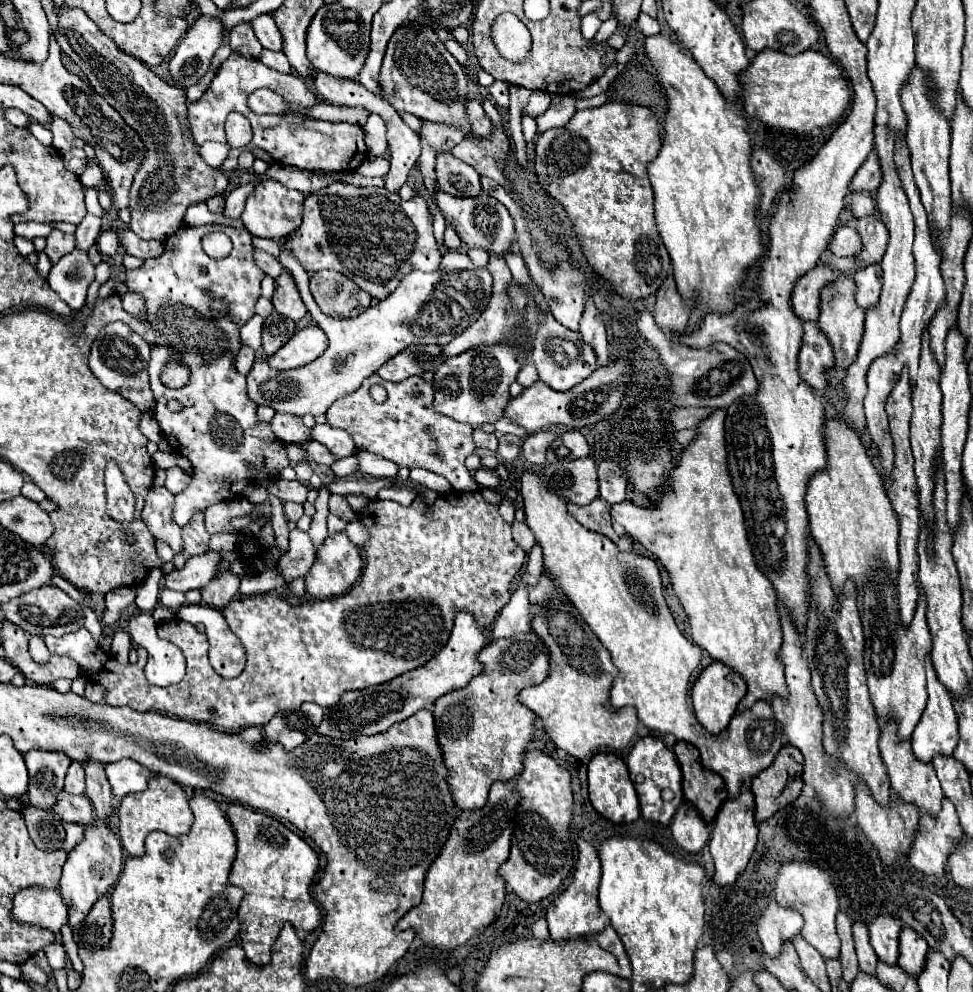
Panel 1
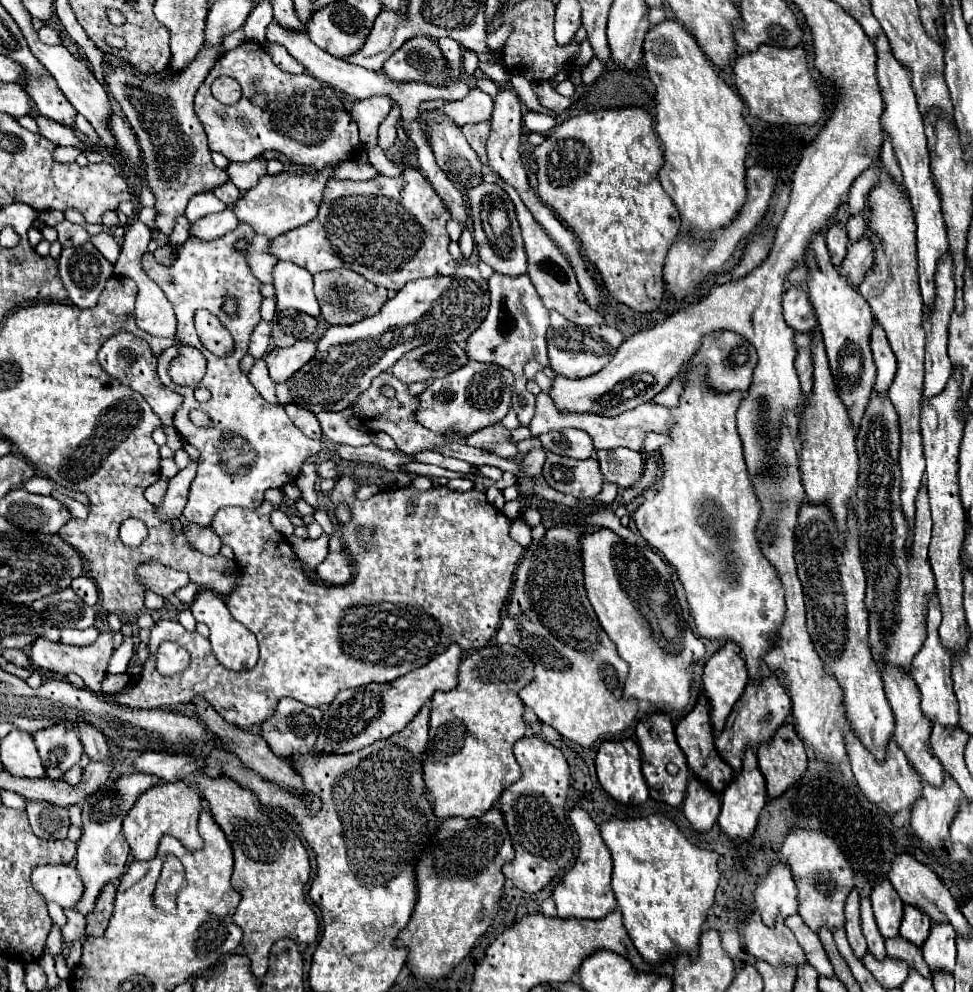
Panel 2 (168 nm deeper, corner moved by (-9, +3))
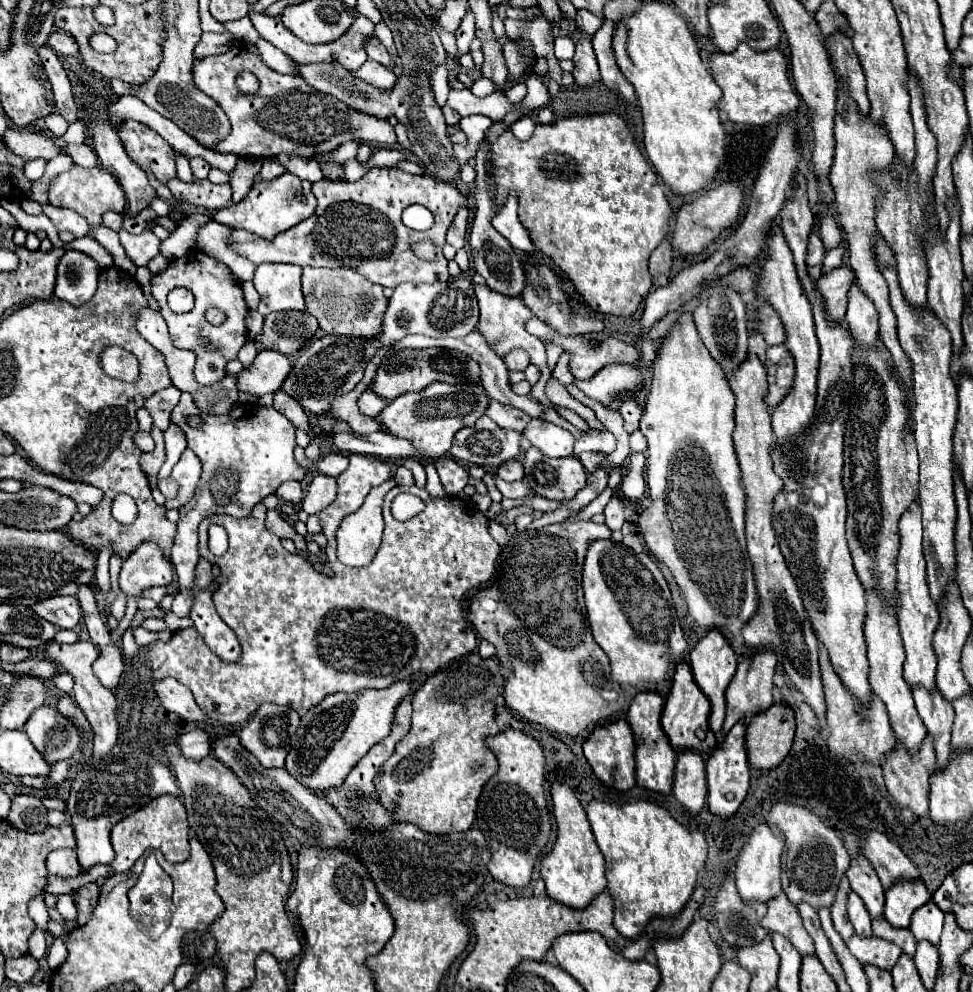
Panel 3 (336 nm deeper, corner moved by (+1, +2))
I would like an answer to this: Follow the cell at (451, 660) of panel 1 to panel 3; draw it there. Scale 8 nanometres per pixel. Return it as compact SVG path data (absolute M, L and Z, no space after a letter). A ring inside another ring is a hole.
M403 680L385 690L361 690L353 694L339 692L335 696L327 696L325 700L321 700L321 704L309 708L301 716L301 724L291 742L291 750L287 752L287 758L285 758L285 770L315 794L341 786L347 774L351 772L351 768L369 752L369 748L375 746L379 740L383 740L391 732L395 708L403 698L409 696L409 690L411 690L411 680Z

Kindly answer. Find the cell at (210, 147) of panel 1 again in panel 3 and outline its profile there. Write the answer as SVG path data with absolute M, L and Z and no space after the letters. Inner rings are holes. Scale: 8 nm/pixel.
M189 158L189 164L191 164L191 172L195 178L207 178L211 166L203 158Z

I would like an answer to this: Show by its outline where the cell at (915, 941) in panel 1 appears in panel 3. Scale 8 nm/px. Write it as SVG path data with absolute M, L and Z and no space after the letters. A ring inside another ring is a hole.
M897 880L885 892L885 920L897 928L909 928L913 912L929 902L931 894L927 892L921 880Z

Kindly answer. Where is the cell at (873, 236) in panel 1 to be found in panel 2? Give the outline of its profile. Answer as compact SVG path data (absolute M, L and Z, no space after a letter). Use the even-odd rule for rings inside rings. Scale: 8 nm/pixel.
M865 235L859 241L849 245L847 257L845 257L843 265L841 265L841 271L857 287L863 281L865 271L871 269L873 261L875 261L875 247L873 247L873 241L869 239L869 235Z

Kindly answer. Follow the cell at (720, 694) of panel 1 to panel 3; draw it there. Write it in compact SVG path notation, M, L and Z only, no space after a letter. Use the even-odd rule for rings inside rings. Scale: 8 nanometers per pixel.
M709 630L699 642L697 646L691 650L691 668L693 668L693 676L697 686L705 692L705 696L711 702L711 716L709 716L709 726L711 730L717 734L723 726L725 720L725 690L735 674L735 666L737 666L737 656L733 652L733 646L727 642L727 638L717 630Z

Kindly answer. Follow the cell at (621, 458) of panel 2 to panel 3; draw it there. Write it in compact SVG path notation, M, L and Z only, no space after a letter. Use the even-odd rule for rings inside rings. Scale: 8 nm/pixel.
M583 452L583 454L579 456L579 460L581 460L581 464L585 466L585 470L587 470L587 472L595 472L595 470L597 470L597 466L605 460L605 454L597 454L597 452Z

